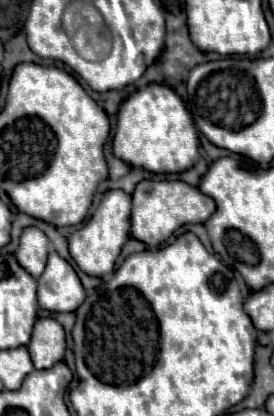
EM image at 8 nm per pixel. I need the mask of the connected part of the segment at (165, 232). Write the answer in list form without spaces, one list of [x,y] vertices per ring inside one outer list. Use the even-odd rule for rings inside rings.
[[[141,181],[133,191],[131,237],[149,247],[163,245],[179,227],[189,223],[205,223],[215,213],[215,201],[205,197],[197,187],[183,181]]]

